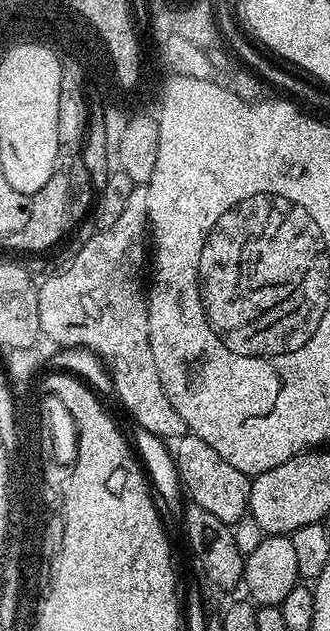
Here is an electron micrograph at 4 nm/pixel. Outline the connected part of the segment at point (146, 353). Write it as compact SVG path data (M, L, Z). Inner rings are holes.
M142 184L135 185L132 196L128 196L128 204L124 207L124 212L120 212L120 220L116 220L116 224L112 224L108 228L91 233L85 243L79 245L77 249L78 255L59 272L55 278L50 278L46 283L41 283L38 286L38 327L39 331L46 335L54 342L58 343L59 347L67 348L85 348L95 353L102 361L106 369L108 369L113 384L115 397L118 396L123 406L128 410L129 414L136 420L135 425L139 428L144 428L148 432L152 432L157 436L161 436L164 440L177 440L182 438L188 431L184 420L180 414L172 407L171 401L168 400L167 394L164 392L163 384L160 382L160 374L156 369L156 360L153 359L152 348L150 342L150 329L148 328L149 299L148 299L148 282L147 279L142 279L142 269L147 269L148 266L148 219L146 217L146 186Z

